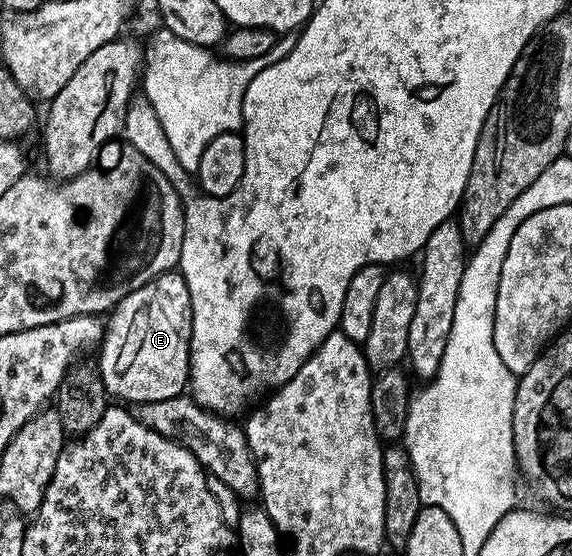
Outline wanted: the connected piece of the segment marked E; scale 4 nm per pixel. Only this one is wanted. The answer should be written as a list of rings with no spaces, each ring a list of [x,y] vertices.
[[[178,270],[166,271],[145,285],[133,288],[110,312],[109,318],[97,351],[99,375],[108,396],[115,398],[116,395],[119,398],[116,400],[138,405],[172,399],[188,390],[191,302],[189,289]]]

